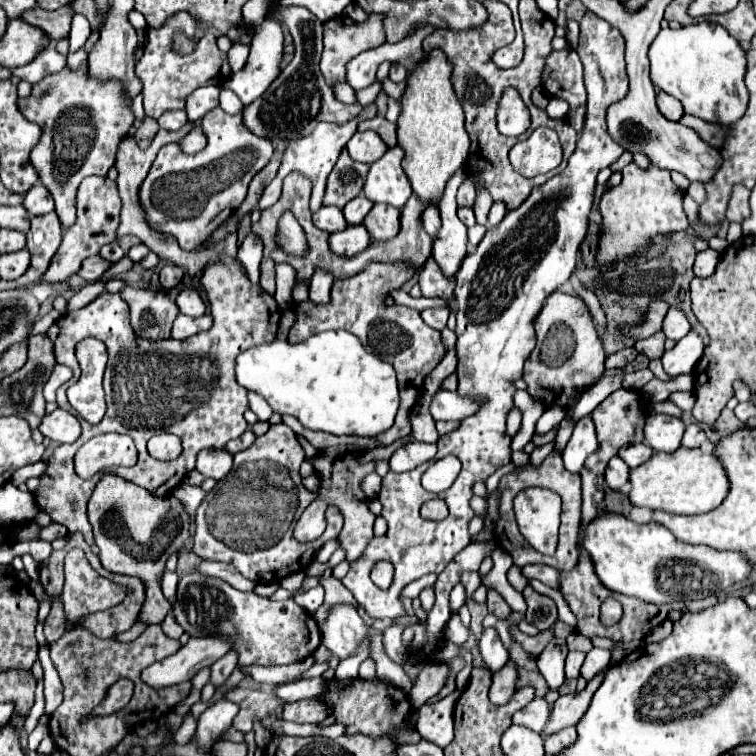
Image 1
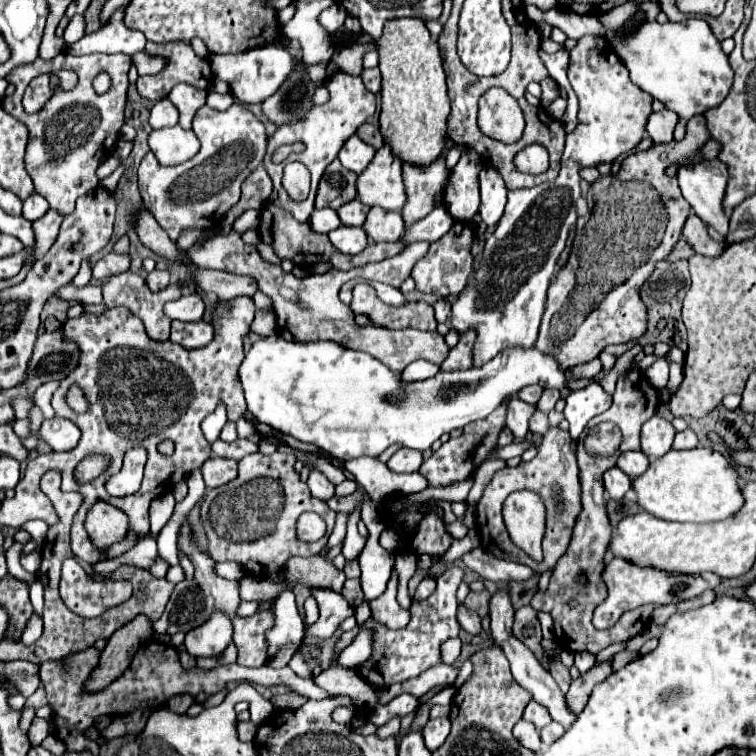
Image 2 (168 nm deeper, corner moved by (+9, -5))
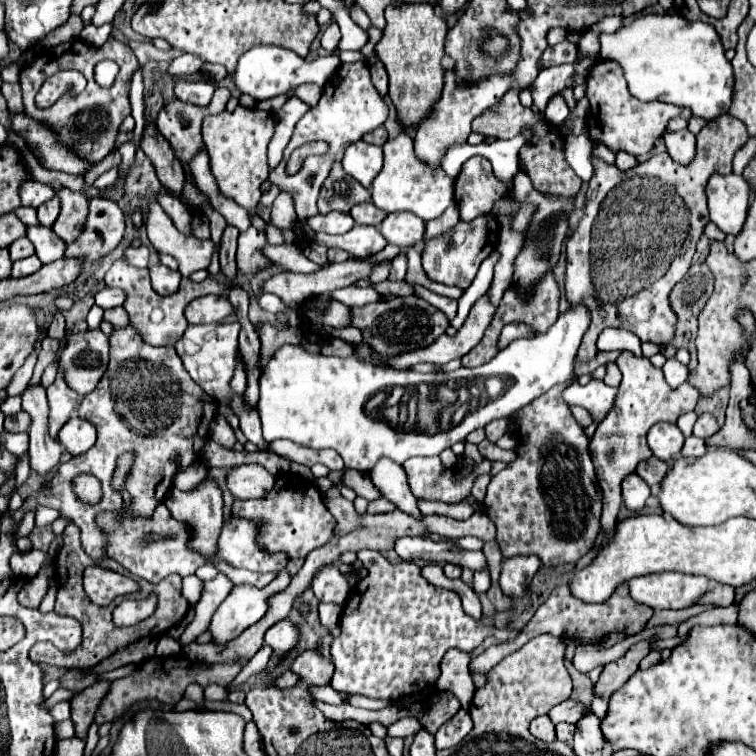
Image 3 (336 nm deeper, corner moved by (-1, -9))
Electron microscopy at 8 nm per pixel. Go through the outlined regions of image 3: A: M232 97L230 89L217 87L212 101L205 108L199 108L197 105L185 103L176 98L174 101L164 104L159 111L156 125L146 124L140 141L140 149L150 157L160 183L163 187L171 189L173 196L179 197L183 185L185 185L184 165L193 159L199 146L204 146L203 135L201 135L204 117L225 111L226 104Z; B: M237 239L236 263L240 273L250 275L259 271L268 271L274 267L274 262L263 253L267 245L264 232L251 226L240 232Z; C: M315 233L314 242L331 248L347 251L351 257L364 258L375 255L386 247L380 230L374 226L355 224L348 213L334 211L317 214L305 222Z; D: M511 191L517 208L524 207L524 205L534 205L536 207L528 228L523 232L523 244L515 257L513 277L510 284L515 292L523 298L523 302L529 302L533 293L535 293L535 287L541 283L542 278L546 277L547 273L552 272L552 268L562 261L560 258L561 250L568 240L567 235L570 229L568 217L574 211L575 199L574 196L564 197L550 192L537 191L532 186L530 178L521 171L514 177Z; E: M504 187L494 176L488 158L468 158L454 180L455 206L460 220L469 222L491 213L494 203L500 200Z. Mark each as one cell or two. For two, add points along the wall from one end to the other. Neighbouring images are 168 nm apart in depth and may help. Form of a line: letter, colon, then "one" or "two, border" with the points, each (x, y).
A: two, border (156, 125), (157, 130), (168, 141), (175, 155), (184, 164)
B: one
C: two, border (355, 224), (346, 232), (340, 234), (329, 234), (323, 231), (315, 234)
D: one
E: one

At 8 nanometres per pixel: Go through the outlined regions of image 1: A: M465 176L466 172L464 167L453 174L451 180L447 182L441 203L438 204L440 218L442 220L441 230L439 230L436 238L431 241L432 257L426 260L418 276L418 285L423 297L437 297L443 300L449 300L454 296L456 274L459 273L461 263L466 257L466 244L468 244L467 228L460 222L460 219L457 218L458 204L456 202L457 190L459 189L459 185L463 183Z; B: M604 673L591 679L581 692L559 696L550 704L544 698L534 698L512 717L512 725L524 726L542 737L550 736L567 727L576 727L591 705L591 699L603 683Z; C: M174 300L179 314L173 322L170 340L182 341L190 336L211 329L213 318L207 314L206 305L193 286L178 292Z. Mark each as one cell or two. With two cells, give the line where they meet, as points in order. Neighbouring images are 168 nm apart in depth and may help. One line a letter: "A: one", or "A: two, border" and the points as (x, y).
A: two, border (433, 257), (440, 270), (448, 278), (454, 280)
B: two, border (551, 704), (547, 718), (542, 732)
C: two, border (179, 313), (190, 316), (206, 313)

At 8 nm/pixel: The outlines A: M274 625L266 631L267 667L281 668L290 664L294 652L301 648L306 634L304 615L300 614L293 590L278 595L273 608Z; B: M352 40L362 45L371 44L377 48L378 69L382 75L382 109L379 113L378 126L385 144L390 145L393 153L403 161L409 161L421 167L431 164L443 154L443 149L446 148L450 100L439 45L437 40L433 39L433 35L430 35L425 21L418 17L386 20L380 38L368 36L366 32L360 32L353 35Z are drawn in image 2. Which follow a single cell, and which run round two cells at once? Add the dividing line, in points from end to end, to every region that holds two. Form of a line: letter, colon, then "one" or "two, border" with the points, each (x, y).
A: one
B: one

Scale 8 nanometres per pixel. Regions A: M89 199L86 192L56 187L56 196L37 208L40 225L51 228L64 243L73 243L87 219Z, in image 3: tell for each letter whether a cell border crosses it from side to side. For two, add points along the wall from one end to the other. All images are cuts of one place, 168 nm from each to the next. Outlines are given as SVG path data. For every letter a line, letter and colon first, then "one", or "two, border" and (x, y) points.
A: two, border (57, 195), (60, 203), (59, 213), (51, 227)

